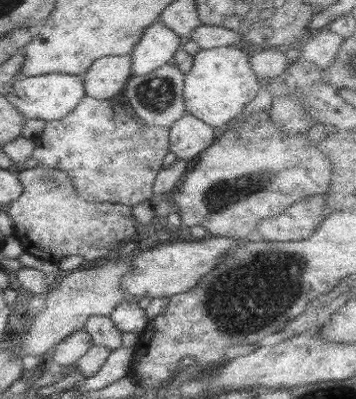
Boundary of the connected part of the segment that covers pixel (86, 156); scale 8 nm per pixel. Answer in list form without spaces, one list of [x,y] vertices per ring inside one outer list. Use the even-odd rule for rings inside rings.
[[[84,95],[66,118],[46,121],[44,132],[33,139],[33,144],[31,158],[38,162],[37,166],[62,170],[82,200],[133,208],[140,202],[154,202],[156,174],[163,168],[164,156],[169,152],[169,128],[146,124],[122,97],[98,100]]]

